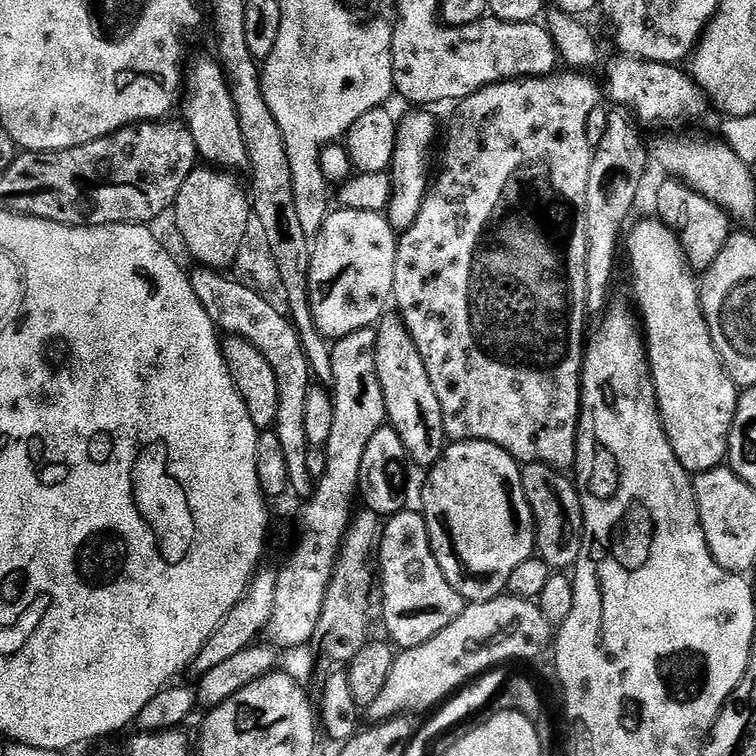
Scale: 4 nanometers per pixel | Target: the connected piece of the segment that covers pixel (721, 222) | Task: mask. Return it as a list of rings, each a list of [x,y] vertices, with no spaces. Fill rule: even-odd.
[[[673,176],[669,177],[659,189],[657,217],[669,226],[676,226],[676,223],[682,220],[682,230],[679,229],[678,235],[688,264],[694,270],[707,270],[713,264],[714,259],[718,258],[722,246],[725,245],[732,233],[732,226],[730,226],[732,218],[724,208],[704,195],[698,194],[683,181]]]

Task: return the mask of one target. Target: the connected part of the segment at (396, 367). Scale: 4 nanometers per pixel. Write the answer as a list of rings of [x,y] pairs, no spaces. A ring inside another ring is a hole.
[[[396,314],[381,316],[376,328],[376,365],[378,378],[382,382],[382,394],[388,411],[387,423],[402,438],[409,461],[423,470],[437,464],[446,447],[442,406],[434,386],[430,386],[430,374],[426,374],[426,362],[418,354],[414,338],[406,330],[404,321]]]

